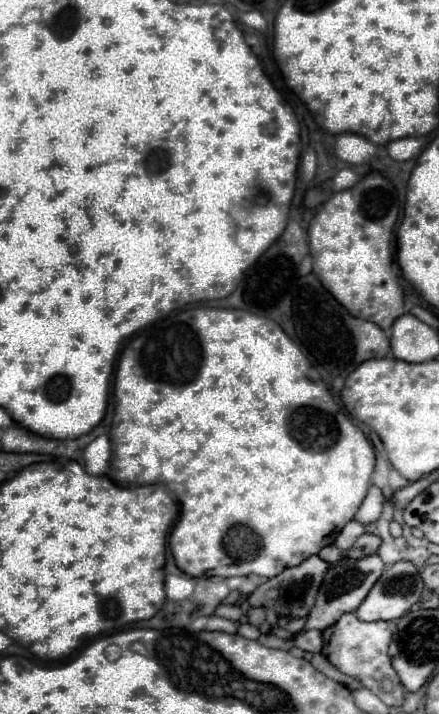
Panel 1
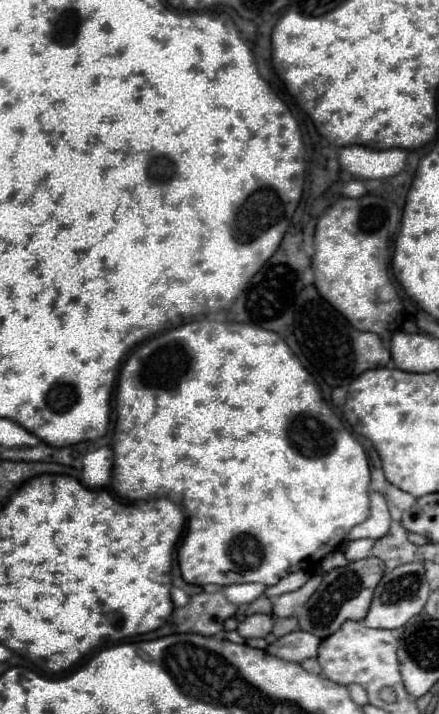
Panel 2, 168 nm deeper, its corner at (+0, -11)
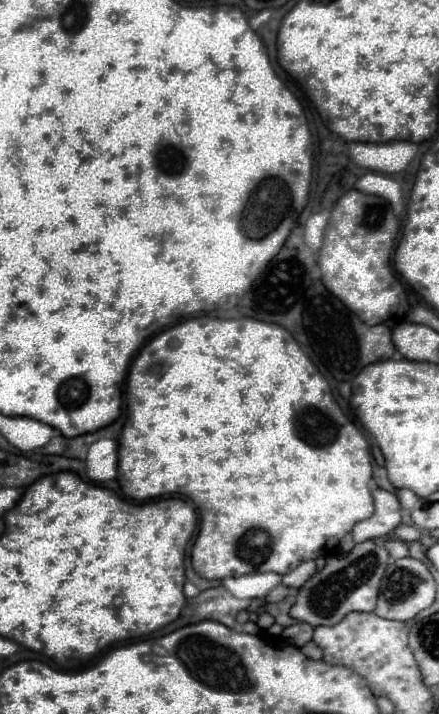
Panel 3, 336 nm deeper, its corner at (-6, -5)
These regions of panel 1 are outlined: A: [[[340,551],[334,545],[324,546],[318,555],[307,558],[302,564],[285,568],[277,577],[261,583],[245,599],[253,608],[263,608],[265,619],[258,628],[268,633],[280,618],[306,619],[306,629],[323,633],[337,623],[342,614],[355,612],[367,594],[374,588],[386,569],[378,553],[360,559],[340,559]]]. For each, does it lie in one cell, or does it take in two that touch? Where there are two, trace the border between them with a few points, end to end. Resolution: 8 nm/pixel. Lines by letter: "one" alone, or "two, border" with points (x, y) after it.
A: two, border (318, 554), (329, 566), (323, 576), (314, 604), (306, 619)

